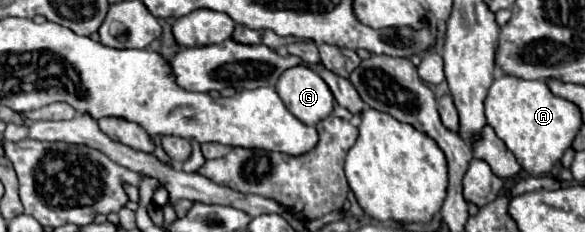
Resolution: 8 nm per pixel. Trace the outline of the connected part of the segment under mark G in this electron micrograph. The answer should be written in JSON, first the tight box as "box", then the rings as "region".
{"box":[276,65,334,125],"region":[[[306,65],[284,71],[276,83],[276,91],[288,111],[306,125],[316,125],[334,109],[334,95],[330,95],[330,87]]]}

